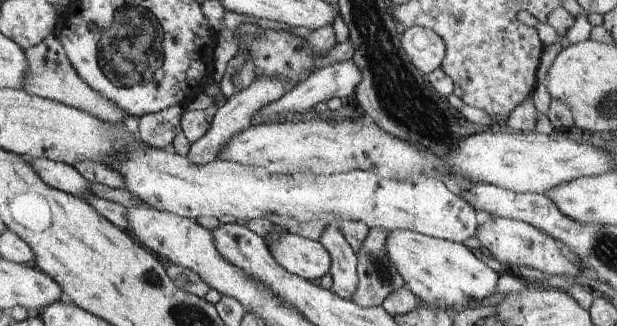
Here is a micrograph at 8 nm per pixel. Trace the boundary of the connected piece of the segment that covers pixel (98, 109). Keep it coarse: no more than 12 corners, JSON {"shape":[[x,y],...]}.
{"shape":[[54,33],[25,51],[27,93],[112,124],[125,110],[91,89]]}

